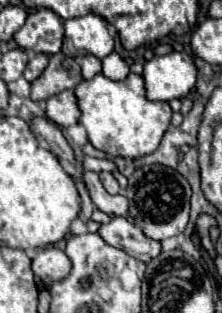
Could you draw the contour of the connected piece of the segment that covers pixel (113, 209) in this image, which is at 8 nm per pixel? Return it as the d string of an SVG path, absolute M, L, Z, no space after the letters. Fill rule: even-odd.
M85 172L83 178L85 178L87 190L89 190L89 194L91 194L91 200L93 200L93 204L95 204L99 210L103 210L103 212L107 212L107 214L113 214L113 216L131 218L131 214L129 214L129 200L127 200L125 196L121 196L121 194L115 194L115 196L109 194L109 192L101 186L97 172Z

